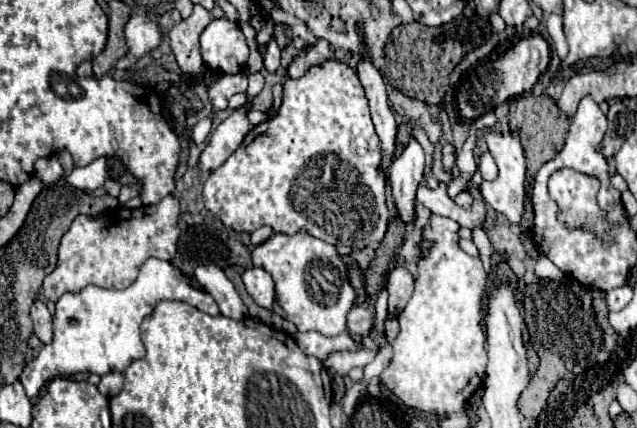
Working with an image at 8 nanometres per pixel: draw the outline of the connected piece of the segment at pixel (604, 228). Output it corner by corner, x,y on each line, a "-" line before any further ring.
558,169
548,179
548,191
550,197
558,204
558,219
570,229
586,229
600,237
604,243
610,241
610,225
606,219
606,213
600,209
596,201
596,193
600,189
600,181
592,175
578,173
574,169

